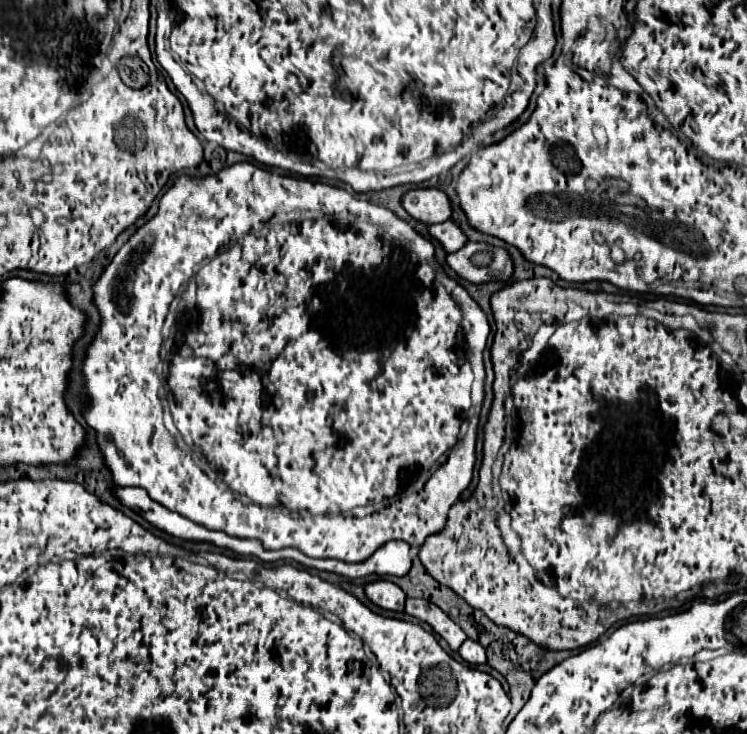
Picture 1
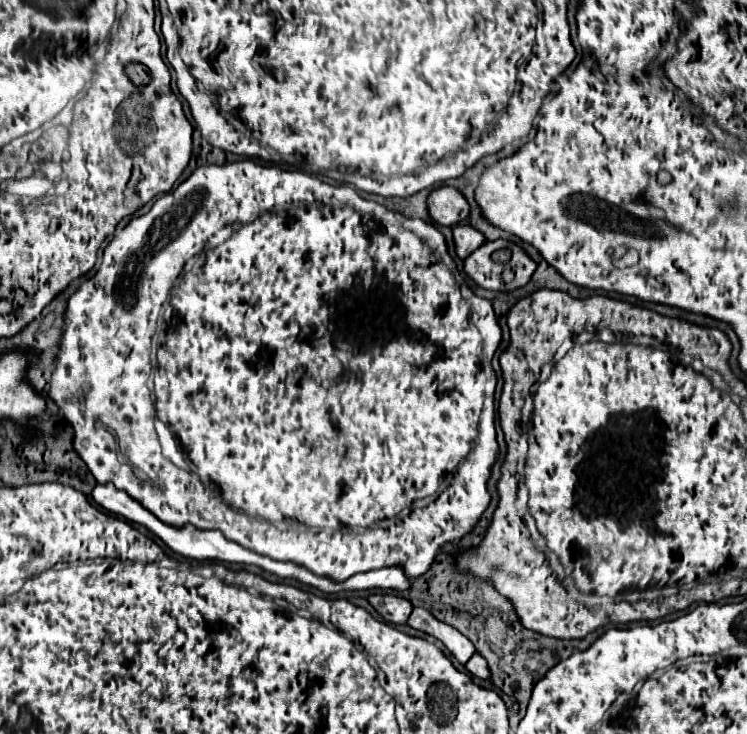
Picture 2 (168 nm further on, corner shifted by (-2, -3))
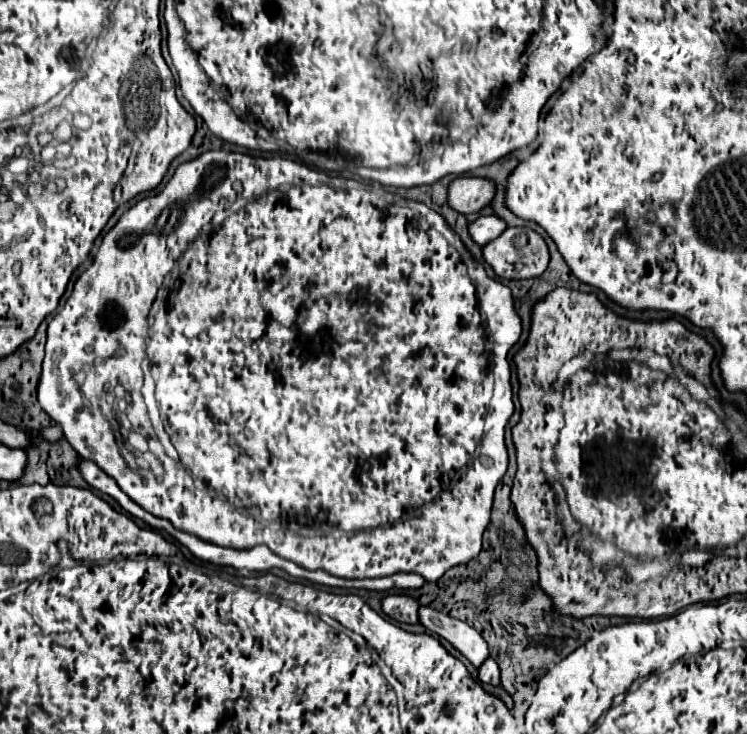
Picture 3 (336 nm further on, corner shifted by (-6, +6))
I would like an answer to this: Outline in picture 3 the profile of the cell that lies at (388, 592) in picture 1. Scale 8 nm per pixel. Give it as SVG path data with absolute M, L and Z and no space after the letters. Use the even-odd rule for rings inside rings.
M386 595L382 611L398 623L418 623L418 601L410 595Z

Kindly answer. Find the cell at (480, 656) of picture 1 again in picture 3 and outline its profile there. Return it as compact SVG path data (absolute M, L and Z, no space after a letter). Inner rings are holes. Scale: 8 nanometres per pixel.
M488 657L482 667L478 669L478 677L482 683L492 683L492 685L500 685L500 669L498 669L498 663Z

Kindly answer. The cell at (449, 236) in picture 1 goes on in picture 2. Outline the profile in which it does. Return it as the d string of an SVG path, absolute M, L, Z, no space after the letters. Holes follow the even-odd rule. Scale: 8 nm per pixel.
M458 224L454 226L454 242L456 242L456 254L460 258L468 258L476 248L480 248L486 242L486 238L470 224Z

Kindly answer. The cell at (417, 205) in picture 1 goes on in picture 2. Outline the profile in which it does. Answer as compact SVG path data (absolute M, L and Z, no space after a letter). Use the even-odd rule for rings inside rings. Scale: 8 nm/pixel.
M440 186L428 196L430 216L442 226L456 226L470 216L470 206L462 192L452 186Z

